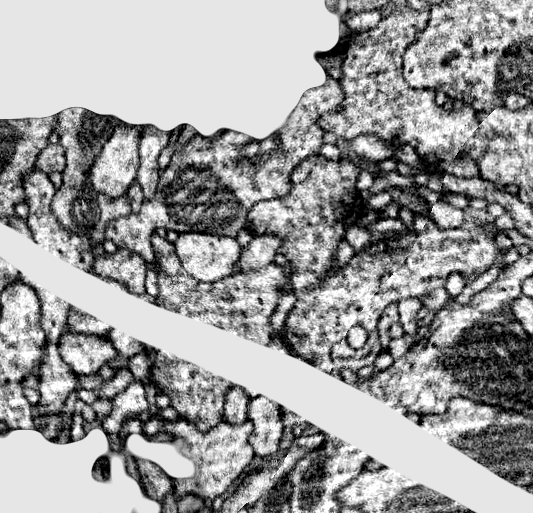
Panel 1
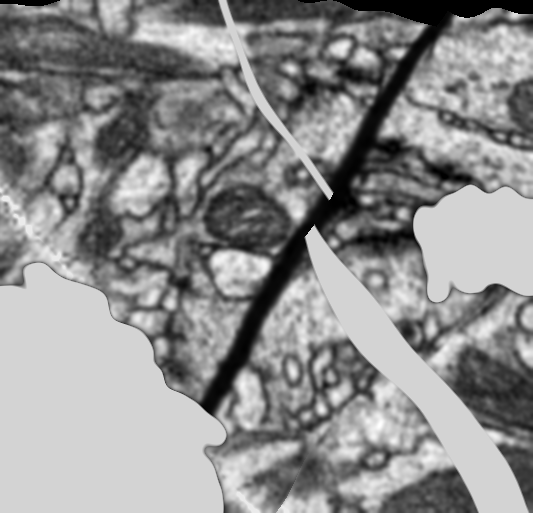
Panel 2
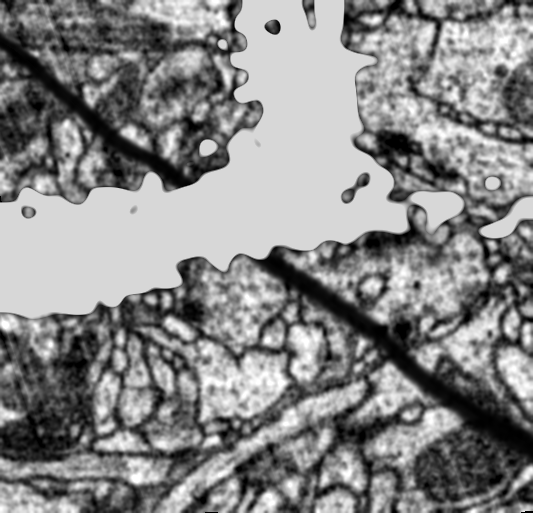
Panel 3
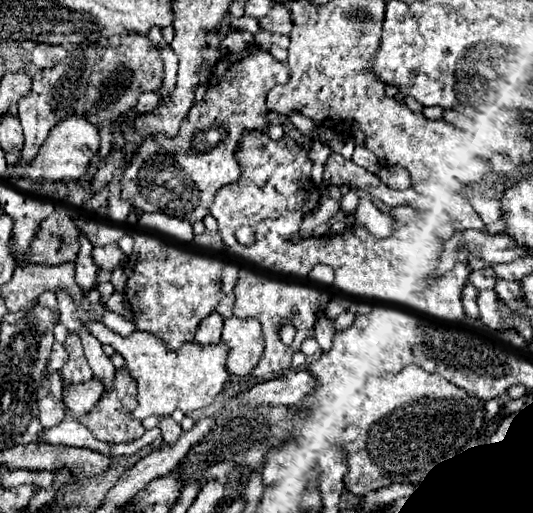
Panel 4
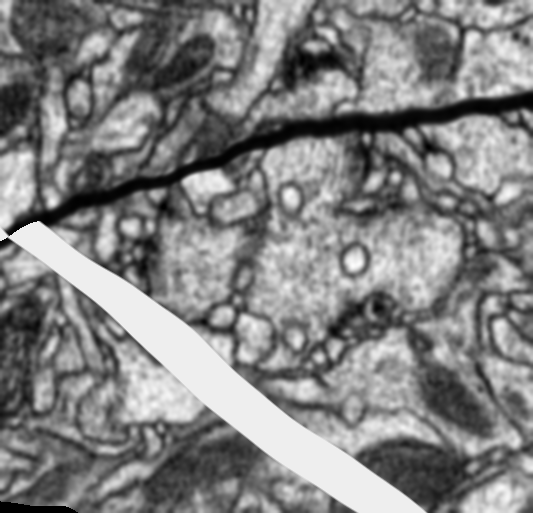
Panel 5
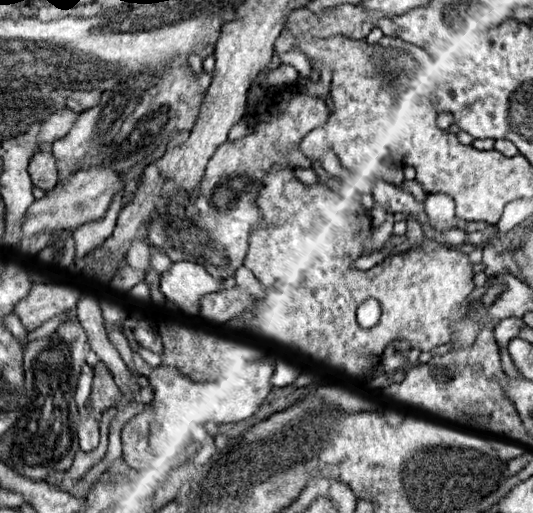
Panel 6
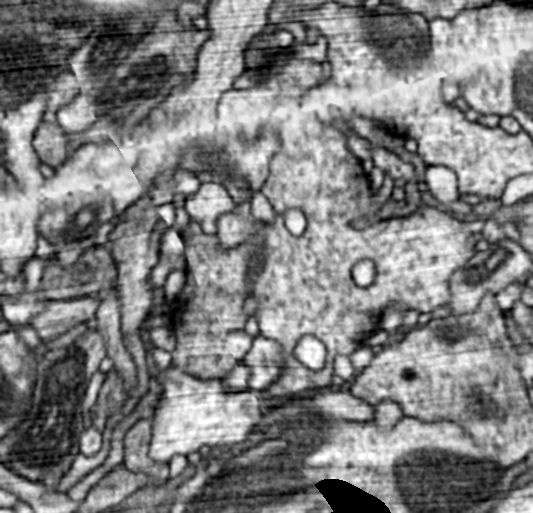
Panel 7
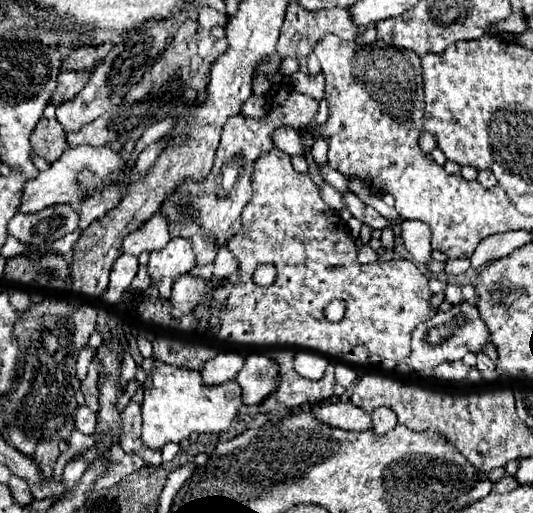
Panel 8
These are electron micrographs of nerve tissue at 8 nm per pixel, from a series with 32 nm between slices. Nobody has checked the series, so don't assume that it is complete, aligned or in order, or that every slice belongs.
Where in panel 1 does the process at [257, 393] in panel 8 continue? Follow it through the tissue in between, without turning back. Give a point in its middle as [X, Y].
[267, 436]

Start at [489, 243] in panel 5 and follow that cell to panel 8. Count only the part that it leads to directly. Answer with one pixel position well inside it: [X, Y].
[453, 295]

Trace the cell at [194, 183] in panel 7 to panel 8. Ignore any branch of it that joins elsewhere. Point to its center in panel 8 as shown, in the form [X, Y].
[155, 234]

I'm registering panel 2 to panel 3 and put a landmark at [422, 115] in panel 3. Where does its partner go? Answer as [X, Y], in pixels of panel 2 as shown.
[421, 122]

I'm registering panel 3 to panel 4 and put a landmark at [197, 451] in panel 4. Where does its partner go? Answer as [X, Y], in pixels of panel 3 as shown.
[254, 460]

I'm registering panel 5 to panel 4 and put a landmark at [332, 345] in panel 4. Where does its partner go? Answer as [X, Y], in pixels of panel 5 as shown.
[339, 361]

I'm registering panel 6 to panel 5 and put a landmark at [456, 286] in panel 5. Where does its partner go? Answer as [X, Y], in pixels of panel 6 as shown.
[470, 315]

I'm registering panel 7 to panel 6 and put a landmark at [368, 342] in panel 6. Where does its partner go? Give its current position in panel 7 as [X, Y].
[365, 300]

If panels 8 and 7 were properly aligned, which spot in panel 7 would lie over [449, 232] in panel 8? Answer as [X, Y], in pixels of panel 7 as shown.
[475, 175]

